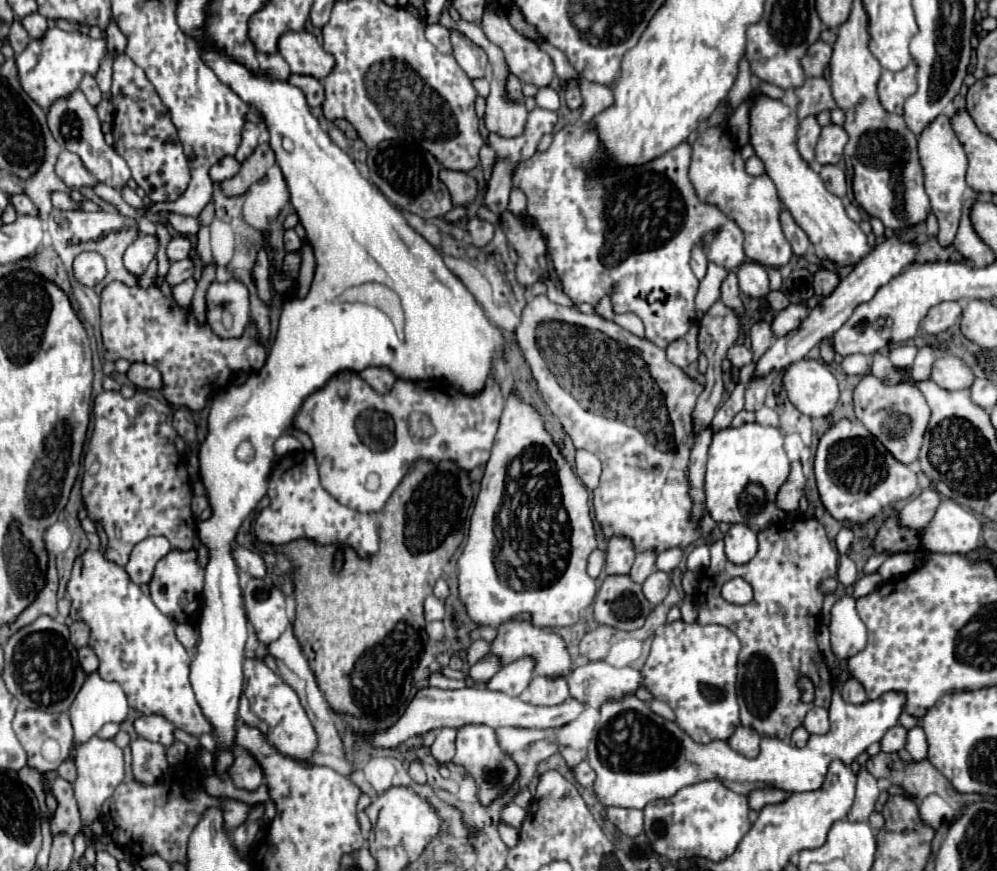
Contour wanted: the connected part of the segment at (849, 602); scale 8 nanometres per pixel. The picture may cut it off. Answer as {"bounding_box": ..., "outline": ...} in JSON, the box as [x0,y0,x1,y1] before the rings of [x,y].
{"bounding_box":[831,595,867,659],"outline":[[[845,595],[831,609],[831,647],[839,659],[849,659],[867,645],[867,629],[855,609],[855,599]]]}

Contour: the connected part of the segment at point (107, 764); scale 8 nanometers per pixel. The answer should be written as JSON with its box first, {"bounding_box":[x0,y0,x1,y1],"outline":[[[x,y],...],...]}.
{"bounding_box":[73,737,125,825],"outline":[[[91,737],[91,741],[87,741],[85,745],[79,747],[77,757],[75,757],[75,765],[77,765],[77,781],[73,783],[73,793],[75,793],[75,799],[77,799],[77,805],[79,805],[79,813],[83,817],[83,823],[91,825],[99,817],[103,801],[107,797],[111,797],[115,787],[125,777],[123,751],[111,739]]]}

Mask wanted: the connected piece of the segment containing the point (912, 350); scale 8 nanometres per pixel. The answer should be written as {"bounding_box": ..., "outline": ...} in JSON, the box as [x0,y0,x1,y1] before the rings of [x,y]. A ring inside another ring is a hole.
{"bounding_box":[889,345,917,369],"outline":[[[897,345],[897,347],[889,349],[889,361],[899,369],[911,367],[915,355],[917,355],[917,347],[915,345]]]}

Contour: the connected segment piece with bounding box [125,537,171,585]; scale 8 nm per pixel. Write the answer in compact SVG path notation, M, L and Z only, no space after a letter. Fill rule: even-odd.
M147 537L137 543L131 551L131 559L127 563L127 573L133 583L143 585L149 583L153 577L153 569L161 557L171 551L171 545L165 537Z

